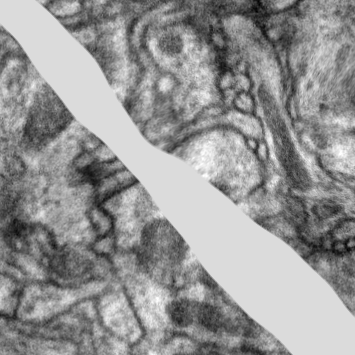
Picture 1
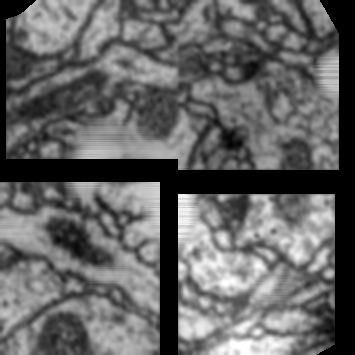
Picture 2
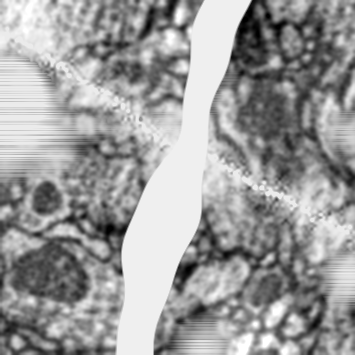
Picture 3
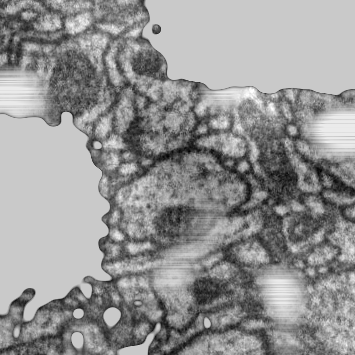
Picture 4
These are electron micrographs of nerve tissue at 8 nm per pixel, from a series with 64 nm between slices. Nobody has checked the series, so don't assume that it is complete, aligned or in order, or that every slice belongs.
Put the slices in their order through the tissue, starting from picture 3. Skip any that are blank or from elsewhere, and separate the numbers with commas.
3, 4, 1, 2

